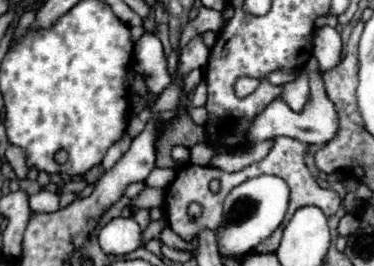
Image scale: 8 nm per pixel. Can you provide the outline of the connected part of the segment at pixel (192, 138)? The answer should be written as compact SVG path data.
M182 114L178 120L172 120L172 126L166 124L168 128L160 134L156 142L156 166L158 168L176 168L176 160L172 158L172 148L174 146L186 146L192 148L198 142L206 142L206 132L202 126L194 124L186 114Z

